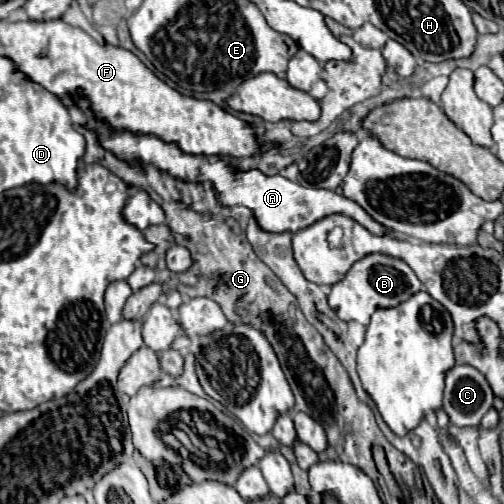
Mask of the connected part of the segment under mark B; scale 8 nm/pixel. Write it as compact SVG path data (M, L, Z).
M368 254L362 260L358 260L350 272L344 276L344 280L336 282L328 294L328 304L344 322L360 322L364 326L370 324L370 316L378 308L396 308L398 304L406 302L410 296L422 290L422 282L416 278L412 268L394 256L386 254Z

